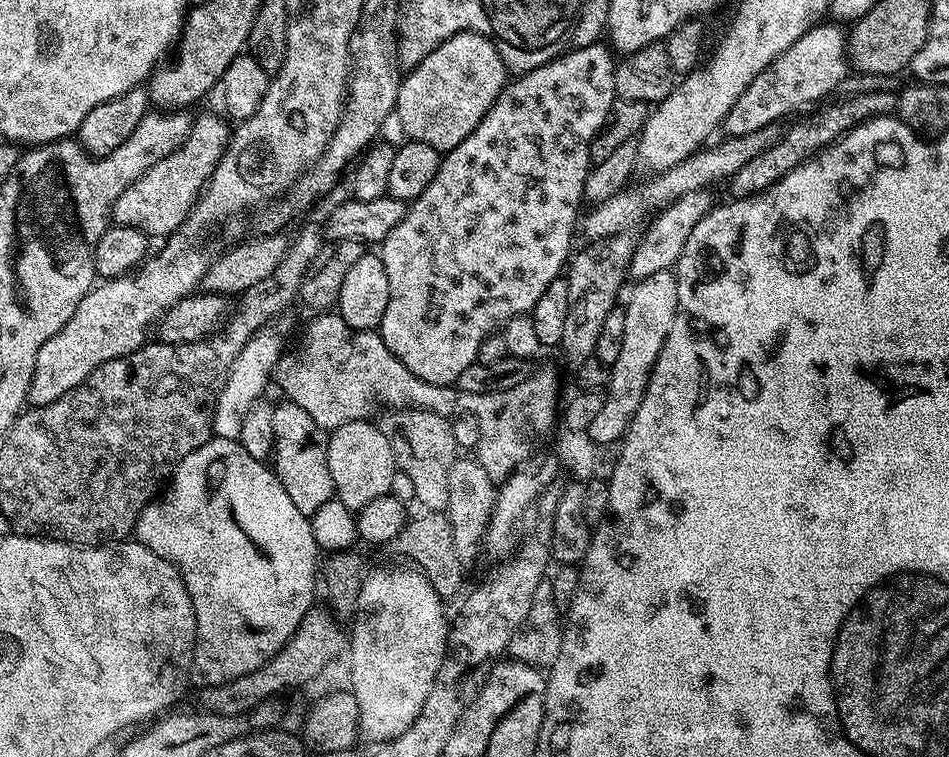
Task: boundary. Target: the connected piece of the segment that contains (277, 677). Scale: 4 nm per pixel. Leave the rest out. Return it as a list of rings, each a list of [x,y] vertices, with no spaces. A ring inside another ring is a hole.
[[[313,606],[309,612],[304,615],[300,628],[286,642],[286,646],[276,656],[272,656],[258,670],[254,670],[250,674],[246,674],[242,678],[232,680],[229,684],[218,684],[207,689],[208,692],[204,696],[203,706],[209,713],[218,715],[238,715],[240,713],[249,713],[257,704],[261,704],[263,700],[270,700],[279,697],[279,692],[284,692],[287,688],[296,688],[299,684],[308,684],[331,660],[336,660],[340,656],[340,651],[346,648],[346,632],[342,629],[341,621],[332,614],[327,607]]]

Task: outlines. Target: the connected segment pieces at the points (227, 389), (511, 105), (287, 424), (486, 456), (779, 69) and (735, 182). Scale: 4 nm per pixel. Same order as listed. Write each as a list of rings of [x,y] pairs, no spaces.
[[[265,326],[252,335],[252,340],[246,342],[246,346],[242,350],[242,354],[238,354],[238,358],[234,358],[234,366],[230,370],[230,374],[226,378],[226,386],[222,386],[222,390],[218,394],[215,405],[212,410],[212,430],[217,440],[239,440],[242,434],[242,422],[246,422],[246,414],[250,414],[250,406],[254,406],[265,395],[268,384],[273,379],[273,372],[276,363],[279,362],[282,355],[282,347],[280,348],[280,340],[271,332],[271,327]]]
[[[601,42],[581,48],[573,47],[556,59],[505,83],[500,97],[496,99],[494,106],[490,106],[476,129],[462,142],[458,142],[454,150],[443,153],[438,174],[434,174],[434,182],[430,182],[430,186],[426,186],[426,190],[422,190],[422,194],[407,205],[402,222],[398,222],[398,226],[390,230],[384,243],[379,245],[378,255],[386,266],[386,278],[390,278],[390,302],[386,302],[386,314],[382,314],[378,333],[391,352],[400,359],[402,366],[410,370],[410,374],[431,384],[455,385],[462,370],[477,363],[484,339],[499,333],[515,316],[531,313],[538,298],[545,293],[546,286],[562,276],[574,252],[572,235],[577,235],[578,232],[578,217],[582,212],[580,204],[584,200],[584,187],[592,164],[590,146],[593,138],[600,132],[600,127],[606,122],[612,103],[618,99],[615,90],[617,63],[613,49],[607,43]]]
[[[289,402],[276,404],[272,410],[274,418],[274,471],[278,482],[282,482],[282,490],[290,494],[290,502],[302,510],[302,514],[311,517],[334,496],[334,478],[330,478],[328,465],[329,433],[321,429],[302,407]]]
[[[544,368],[525,380],[513,383],[507,388],[489,390],[481,396],[465,395],[463,407],[477,416],[479,437],[474,449],[474,459],[490,474],[494,482],[503,482],[533,459],[540,439],[558,424],[558,404],[556,395],[560,392],[560,384],[550,369]]]
[[[817,23],[804,32],[798,42],[791,44],[777,60],[770,62],[770,66],[766,66],[766,70],[762,70],[762,74],[758,74],[746,90],[742,90],[742,98],[738,98],[730,114],[724,116],[722,128],[728,136],[752,136],[758,130],[772,128],[775,120],[791,112],[799,113],[831,97],[831,92],[843,85],[850,72],[846,32],[840,29],[843,27],[839,23],[824,23]]]
[[[886,90],[854,93],[845,95],[844,100],[833,99],[833,104],[825,103],[825,108],[817,107],[817,112],[809,111],[809,116],[801,115],[797,124],[792,124],[784,132],[784,137],[777,139],[762,154],[758,154],[746,166],[742,166],[727,181],[728,188],[736,198],[755,196],[756,193],[772,187],[773,184],[785,176],[790,170],[794,170],[802,162],[806,162],[811,156],[816,155],[824,148],[828,148],[835,140],[839,140],[852,128],[858,127],[862,122],[873,120],[879,116],[890,116],[896,110],[897,93]]]

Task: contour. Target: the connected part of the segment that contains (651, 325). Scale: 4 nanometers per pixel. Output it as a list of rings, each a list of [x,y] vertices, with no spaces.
[[[671,269],[650,274],[649,278],[637,281],[634,286],[630,300],[624,306],[626,323],[623,327],[621,353],[618,354],[617,361],[610,366],[608,382],[603,391],[604,402],[601,411],[586,433],[595,445],[623,439],[624,433],[628,431],[629,421],[632,420],[633,414],[641,405],[642,398],[645,397],[654,362],[658,360],[658,354],[665,345],[676,317],[678,284],[675,273]]]

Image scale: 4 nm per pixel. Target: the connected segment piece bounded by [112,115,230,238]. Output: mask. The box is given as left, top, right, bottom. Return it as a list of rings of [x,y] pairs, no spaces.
[[[198,116],[184,145],[174,154],[162,158],[162,162],[154,162],[142,178],[125,190],[112,211],[116,224],[142,230],[150,238],[167,238],[178,231],[228,149],[230,128],[224,125],[225,117],[220,116]]]

